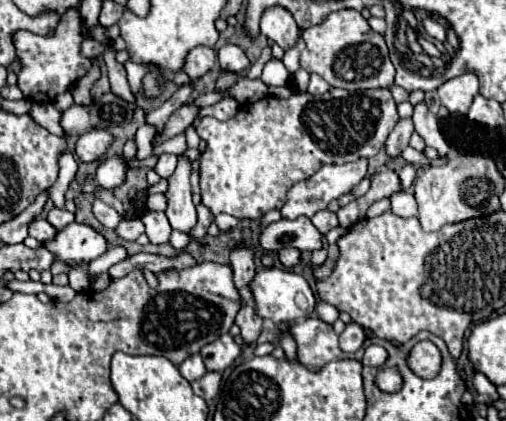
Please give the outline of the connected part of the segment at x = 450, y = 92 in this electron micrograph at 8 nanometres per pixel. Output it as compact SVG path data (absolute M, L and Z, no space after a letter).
M461 74L453 80L447 80L437 90L441 104L453 114L467 114L473 98L479 94L479 82L475 74Z

